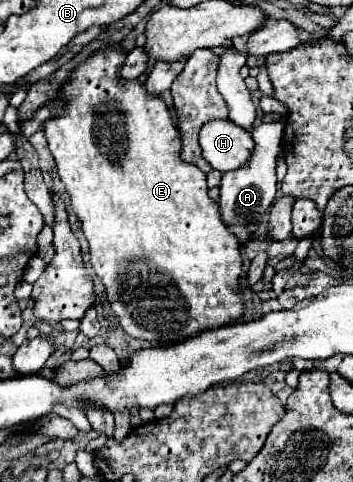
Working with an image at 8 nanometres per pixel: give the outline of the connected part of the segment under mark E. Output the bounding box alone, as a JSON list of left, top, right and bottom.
[43,45,243,343]

